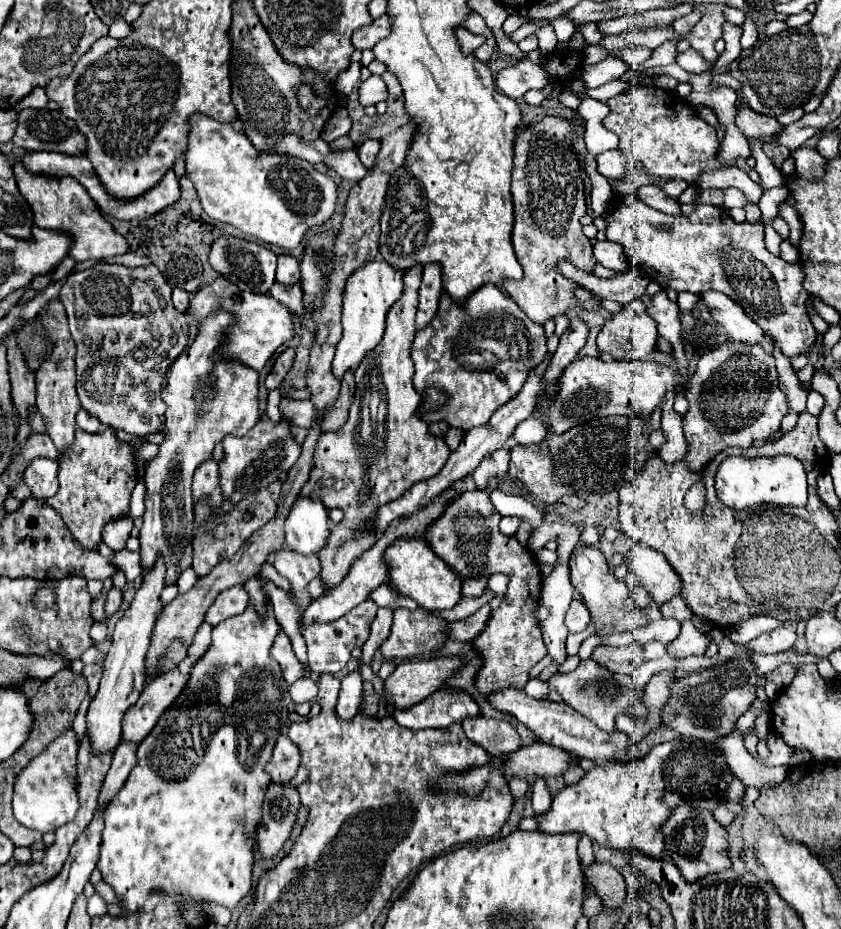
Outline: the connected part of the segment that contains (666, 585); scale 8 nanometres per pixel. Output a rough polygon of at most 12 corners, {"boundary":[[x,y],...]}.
{"boundary":[[654,549],[626,555],[640,583],[662,607],[682,581]]}

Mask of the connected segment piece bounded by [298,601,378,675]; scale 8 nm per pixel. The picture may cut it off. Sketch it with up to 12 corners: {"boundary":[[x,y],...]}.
{"boundary":[[374,601],[330,621],[302,625],[312,673],[338,673],[362,647]]}

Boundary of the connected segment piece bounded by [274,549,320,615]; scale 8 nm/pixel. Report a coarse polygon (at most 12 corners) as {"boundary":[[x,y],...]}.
{"boundary":[[290,549],[276,553],[274,567],[290,581],[302,615],[310,605],[308,583],[320,575],[316,555]]}

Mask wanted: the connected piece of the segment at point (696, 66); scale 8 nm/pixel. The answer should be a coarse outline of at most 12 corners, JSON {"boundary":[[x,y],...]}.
{"boundary":[[698,51],[676,53],[676,63],[688,73],[706,73],[714,63]]}

